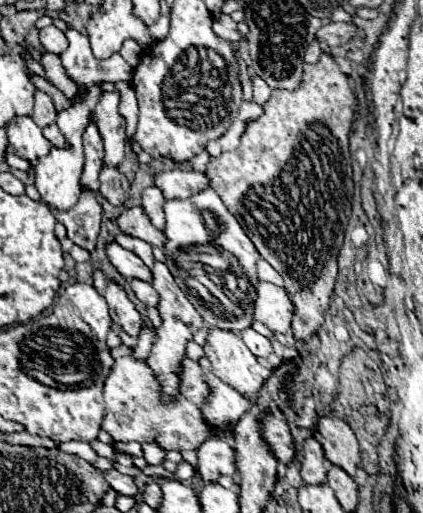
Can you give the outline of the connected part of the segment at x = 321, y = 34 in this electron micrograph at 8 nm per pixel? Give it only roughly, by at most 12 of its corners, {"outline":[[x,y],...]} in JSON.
{"outline":[[327,24],[317,32],[325,46],[341,46],[355,36],[355,24]]}

